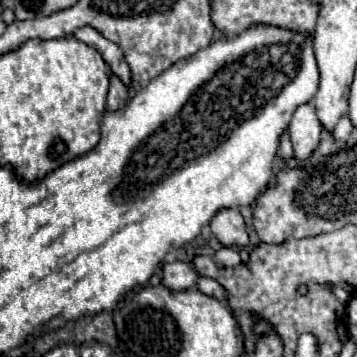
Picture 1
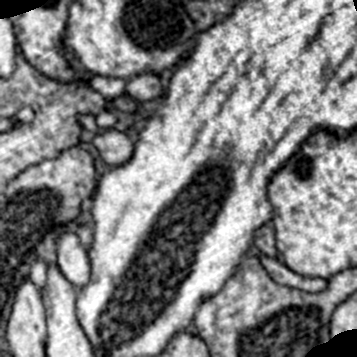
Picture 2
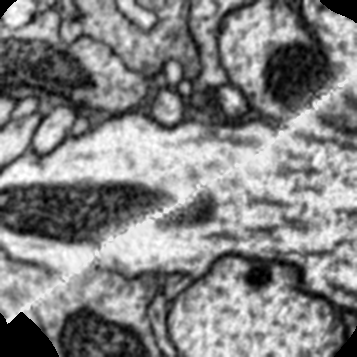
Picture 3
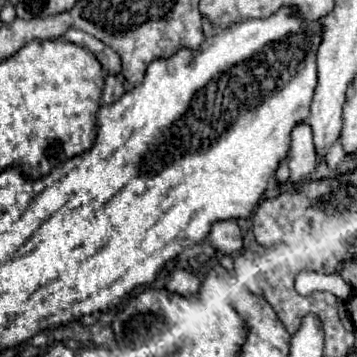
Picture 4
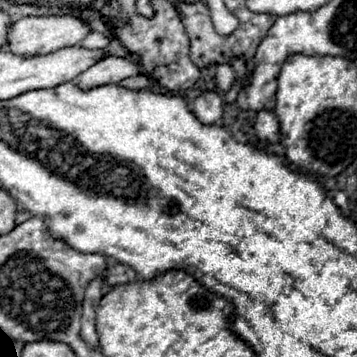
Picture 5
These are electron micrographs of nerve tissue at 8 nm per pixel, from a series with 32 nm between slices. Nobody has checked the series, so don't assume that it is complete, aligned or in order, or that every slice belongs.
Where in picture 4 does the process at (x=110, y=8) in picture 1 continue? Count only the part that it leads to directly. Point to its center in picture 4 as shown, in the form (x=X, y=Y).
(x=134, y=2)

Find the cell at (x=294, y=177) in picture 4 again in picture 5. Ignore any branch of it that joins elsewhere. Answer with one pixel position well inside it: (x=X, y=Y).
(x=112, y=69)

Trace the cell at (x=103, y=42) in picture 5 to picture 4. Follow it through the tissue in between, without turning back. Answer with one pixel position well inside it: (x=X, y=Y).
(x=336, y=156)

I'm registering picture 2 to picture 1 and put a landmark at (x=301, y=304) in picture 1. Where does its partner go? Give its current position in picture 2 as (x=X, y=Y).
(x=22, y=100)

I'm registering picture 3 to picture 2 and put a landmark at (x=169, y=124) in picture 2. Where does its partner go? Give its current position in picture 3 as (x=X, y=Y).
(x=215, y=145)

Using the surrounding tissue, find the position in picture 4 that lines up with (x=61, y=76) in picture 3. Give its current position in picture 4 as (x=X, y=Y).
(x=328, y=193)

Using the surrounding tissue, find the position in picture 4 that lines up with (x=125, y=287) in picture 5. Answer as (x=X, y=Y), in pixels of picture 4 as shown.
(x=98, y=87)

